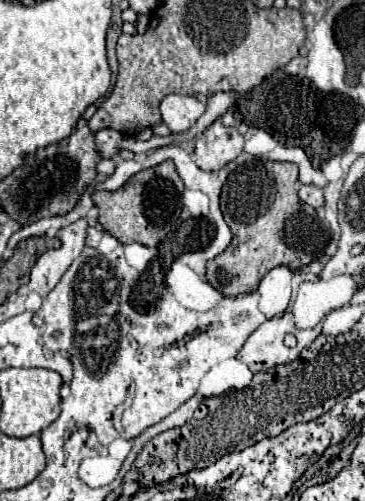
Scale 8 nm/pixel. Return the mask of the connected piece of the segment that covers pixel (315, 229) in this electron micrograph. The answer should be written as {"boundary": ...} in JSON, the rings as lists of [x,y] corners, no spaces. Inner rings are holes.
{"boundary":[[[251,160],[237,166],[227,178],[229,200],[223,200],[223,216],[233,232],[233,240],[225,252],[215,256],[207,262],[207,282],[219,290],[221,294],[237,296],[257,290],[261,278],[275,266],[287,266],[291,270],[303,268],[313,260],[319,260],[325,254],[329,244],[329,234],[323,228],[315,208],[301,202],[297,196],[299,180],[297,180],[297,166],[291,162],[265,162],[265,160]]]}

